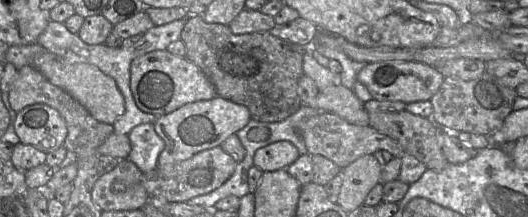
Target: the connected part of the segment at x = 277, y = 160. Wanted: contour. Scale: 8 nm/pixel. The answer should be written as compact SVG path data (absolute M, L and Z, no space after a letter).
M276 141L258 149L253 162L263 172L286 169L300 156L298 149L289 141Z

